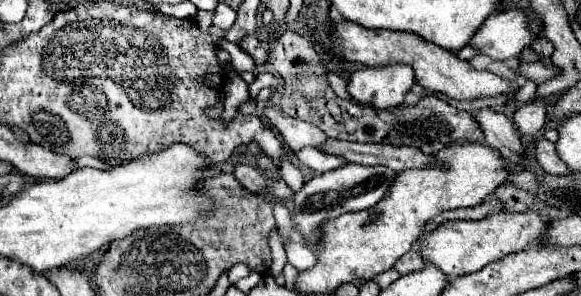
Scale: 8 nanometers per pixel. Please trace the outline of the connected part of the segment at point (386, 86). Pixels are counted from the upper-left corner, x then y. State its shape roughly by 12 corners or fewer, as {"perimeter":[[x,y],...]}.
{"perimeter":[[406,64],[358,68],[348,92],[378,110],[400,106],[414,86]]}

